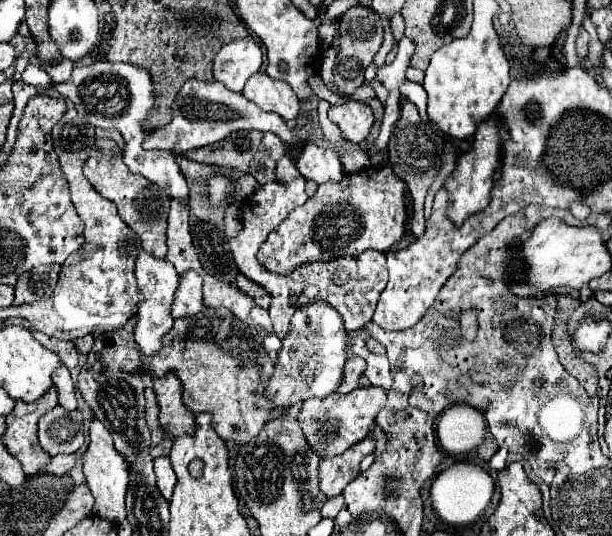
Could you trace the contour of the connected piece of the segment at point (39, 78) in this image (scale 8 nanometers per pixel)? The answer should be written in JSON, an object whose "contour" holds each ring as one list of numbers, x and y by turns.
{"contour":[[29,64,27,66,27,70,23,72,23,80,29,82,29,84,35,84,35,86,41,86,41,88,45,88,47,84,51,84,47,80,47,76,45,76,45,70,41,66,37,66,37,64]]}

